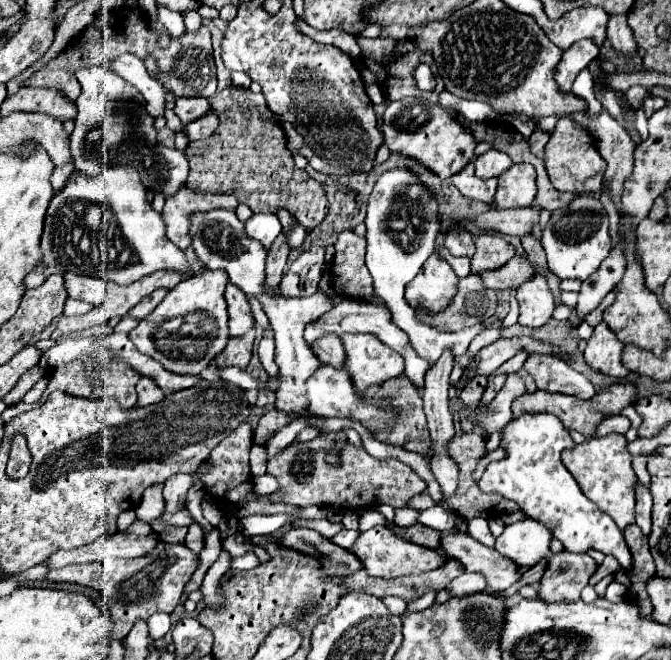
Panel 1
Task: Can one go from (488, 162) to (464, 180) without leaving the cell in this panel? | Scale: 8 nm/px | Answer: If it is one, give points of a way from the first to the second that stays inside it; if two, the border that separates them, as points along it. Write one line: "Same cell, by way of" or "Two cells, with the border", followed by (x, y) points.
Two cells, with the border (474, 164), (475, 173), (478, 175), (478, 178), (490, 179), (493, 177), (498, 177)

